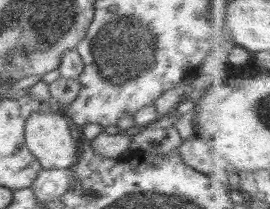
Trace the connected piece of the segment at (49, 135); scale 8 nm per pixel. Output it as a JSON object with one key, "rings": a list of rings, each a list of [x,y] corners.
{"rings":[[[62,111],[56,114],[34,113],[26,121],[26,148],[40,162],[42,168],[47,170],[68,169],[77,162],[80,140],[72,137],[71,124]]]}

